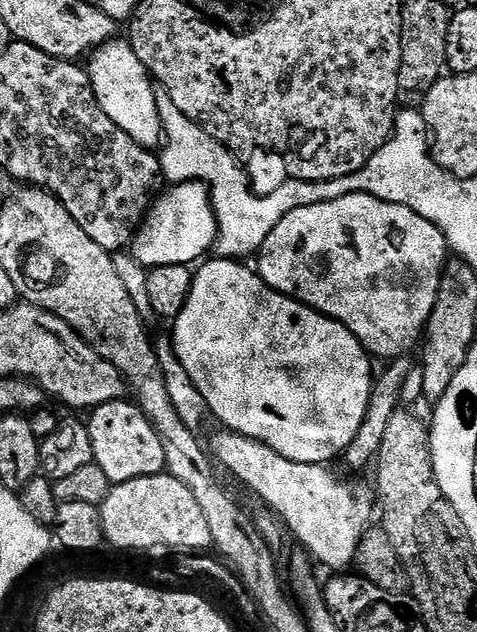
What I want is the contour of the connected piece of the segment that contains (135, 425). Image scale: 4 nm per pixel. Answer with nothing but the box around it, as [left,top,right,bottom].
[86,400,167,485]

